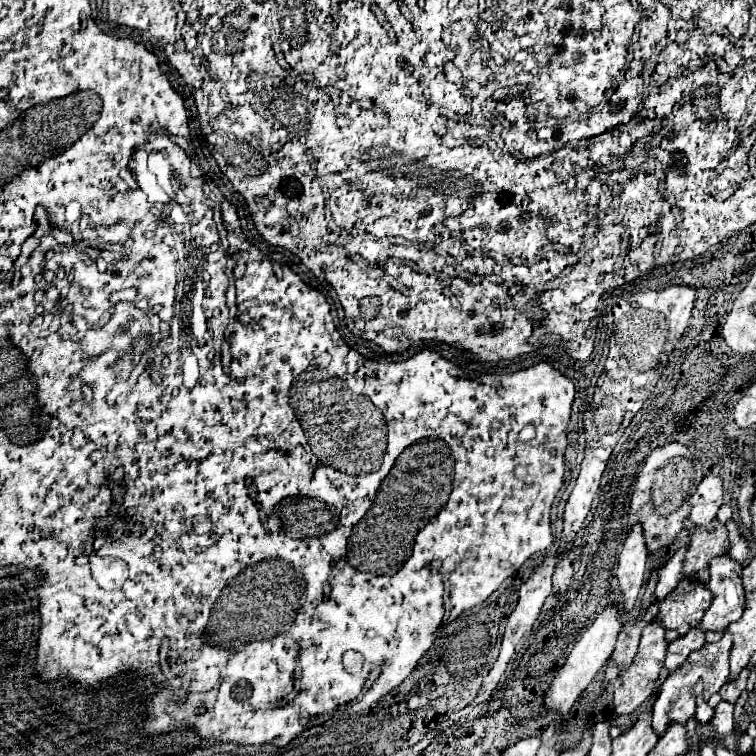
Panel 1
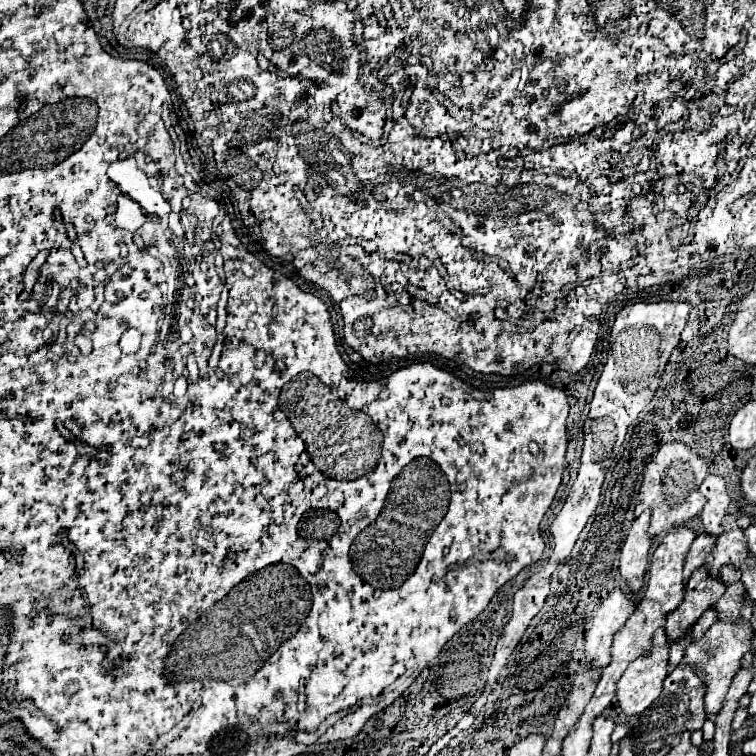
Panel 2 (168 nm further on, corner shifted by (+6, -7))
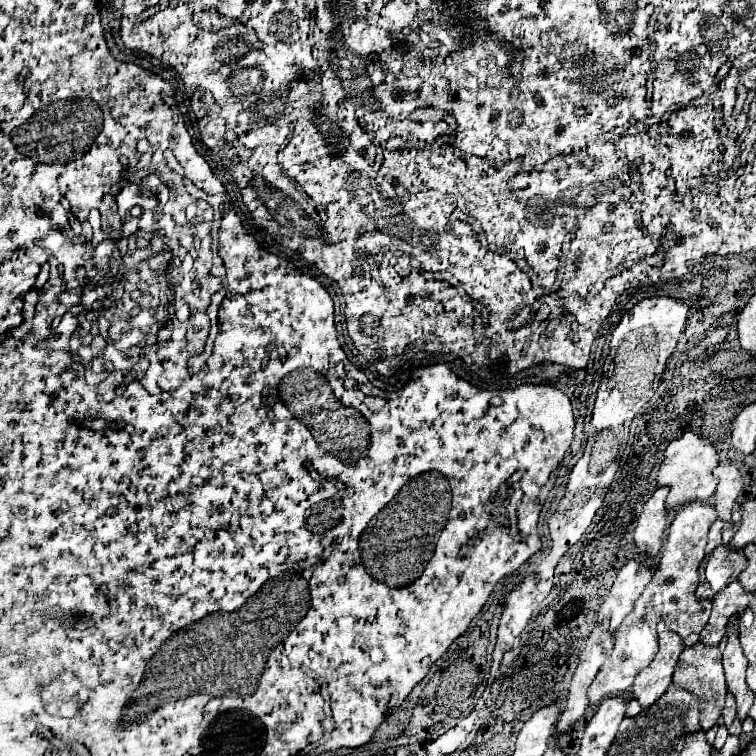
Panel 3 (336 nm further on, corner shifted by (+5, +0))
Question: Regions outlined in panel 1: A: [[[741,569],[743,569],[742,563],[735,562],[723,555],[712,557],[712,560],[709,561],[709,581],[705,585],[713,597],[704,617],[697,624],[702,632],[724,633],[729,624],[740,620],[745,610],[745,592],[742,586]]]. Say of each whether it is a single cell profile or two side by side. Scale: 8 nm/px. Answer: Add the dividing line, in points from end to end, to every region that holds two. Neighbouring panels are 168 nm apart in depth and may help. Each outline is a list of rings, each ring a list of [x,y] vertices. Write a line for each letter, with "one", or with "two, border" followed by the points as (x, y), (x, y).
A: one

